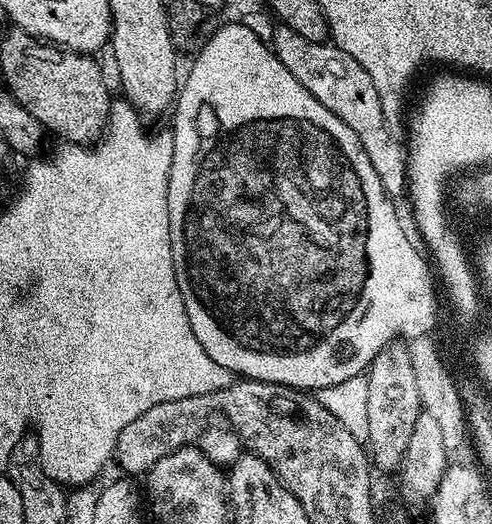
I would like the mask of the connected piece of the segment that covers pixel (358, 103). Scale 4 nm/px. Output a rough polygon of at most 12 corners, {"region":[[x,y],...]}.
{"region":[[281,24],[280,64],[356,132],[384,192],[407,193],[407,151],[352,56]]}

